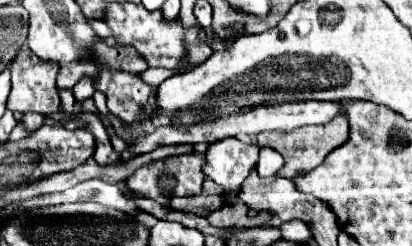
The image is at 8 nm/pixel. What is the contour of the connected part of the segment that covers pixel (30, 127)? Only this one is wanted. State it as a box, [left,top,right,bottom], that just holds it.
[19,112,45,134]

